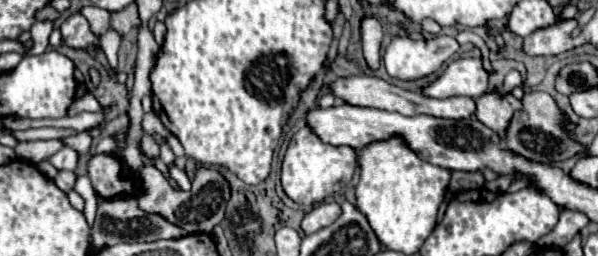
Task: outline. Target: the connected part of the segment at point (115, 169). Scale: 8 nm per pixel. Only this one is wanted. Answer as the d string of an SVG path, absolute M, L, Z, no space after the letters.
M96 154L88 162L88 170L94 192L102 198L114 198L118 194L138 194L136 178L122 176L122 164L114 156Z

